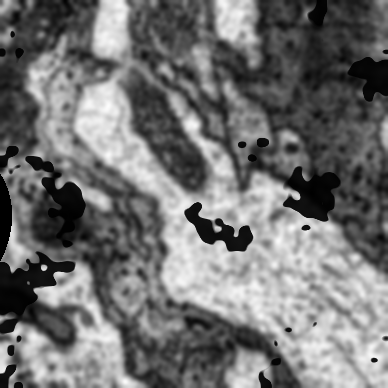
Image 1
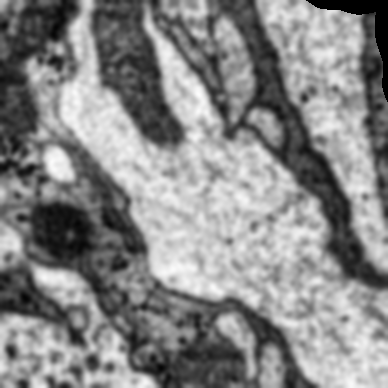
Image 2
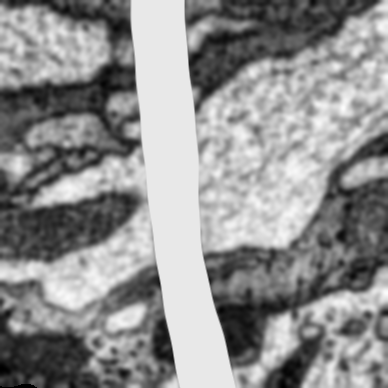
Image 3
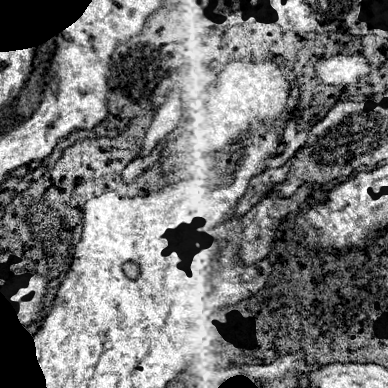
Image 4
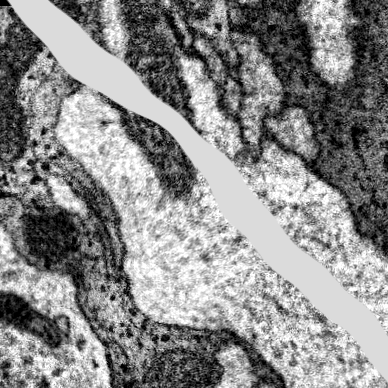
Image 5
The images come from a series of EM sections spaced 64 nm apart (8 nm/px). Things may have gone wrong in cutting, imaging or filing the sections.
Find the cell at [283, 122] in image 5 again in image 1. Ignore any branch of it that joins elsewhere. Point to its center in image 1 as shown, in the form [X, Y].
[290, 157]

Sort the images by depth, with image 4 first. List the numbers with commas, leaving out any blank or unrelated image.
4, 1, 5, 3, 2

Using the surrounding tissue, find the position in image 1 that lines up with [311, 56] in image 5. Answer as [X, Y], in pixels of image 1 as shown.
[295, 71]

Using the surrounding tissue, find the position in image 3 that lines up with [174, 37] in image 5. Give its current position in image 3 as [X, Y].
[39, 209]

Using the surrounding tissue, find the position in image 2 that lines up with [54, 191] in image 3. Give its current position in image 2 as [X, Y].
[174, 71]

